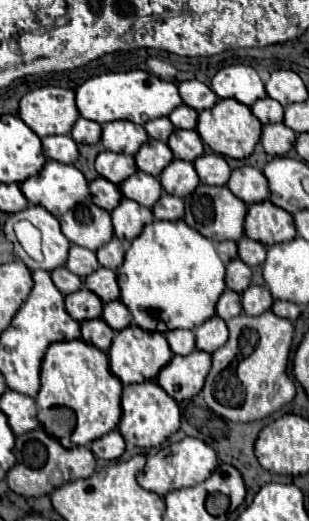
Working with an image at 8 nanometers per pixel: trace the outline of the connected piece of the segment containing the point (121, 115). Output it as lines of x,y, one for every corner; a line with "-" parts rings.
142,70
112,72
91,77
75,90
75,102
81,117
97,121
101,125
117,119
127,119
143,125
151,119
169,115
175,107
183,103
175,83
163,81
153,73

